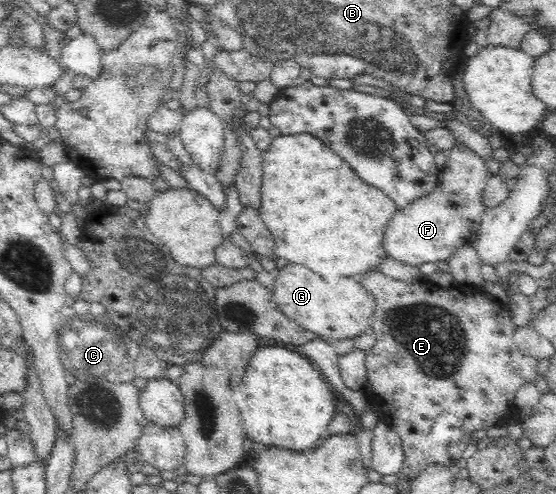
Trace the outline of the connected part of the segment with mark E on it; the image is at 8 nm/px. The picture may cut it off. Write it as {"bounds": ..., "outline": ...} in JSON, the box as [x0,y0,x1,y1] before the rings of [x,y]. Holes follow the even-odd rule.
{"bounds":[358,271,538,478],"outline":[[[374,271],[362,274],[358,281],[375,302],[369,331],[374,335],[376,344],[366,351],[364,386],[386,406],[380,410],[388,416],[394,433],[400,437],[404,474],[414,478],[430,465],[450,467],[457,464],[464,445],[440,449],[429,436],[432,420],[444,412],[453,412],[464,422],[463,434],[467,440],[476,430],[501,427],[500,423],[508,411],[517,414],[513,402],[519,388],[528,382],[535,382],[538,374],[538,360],[526,356],[512,340],[516,325],[509,306],[491,301],[480,286],[462,284],[447,289],[428,282],[405,283]],[[394,354],[402,361],[392,361]]]}

